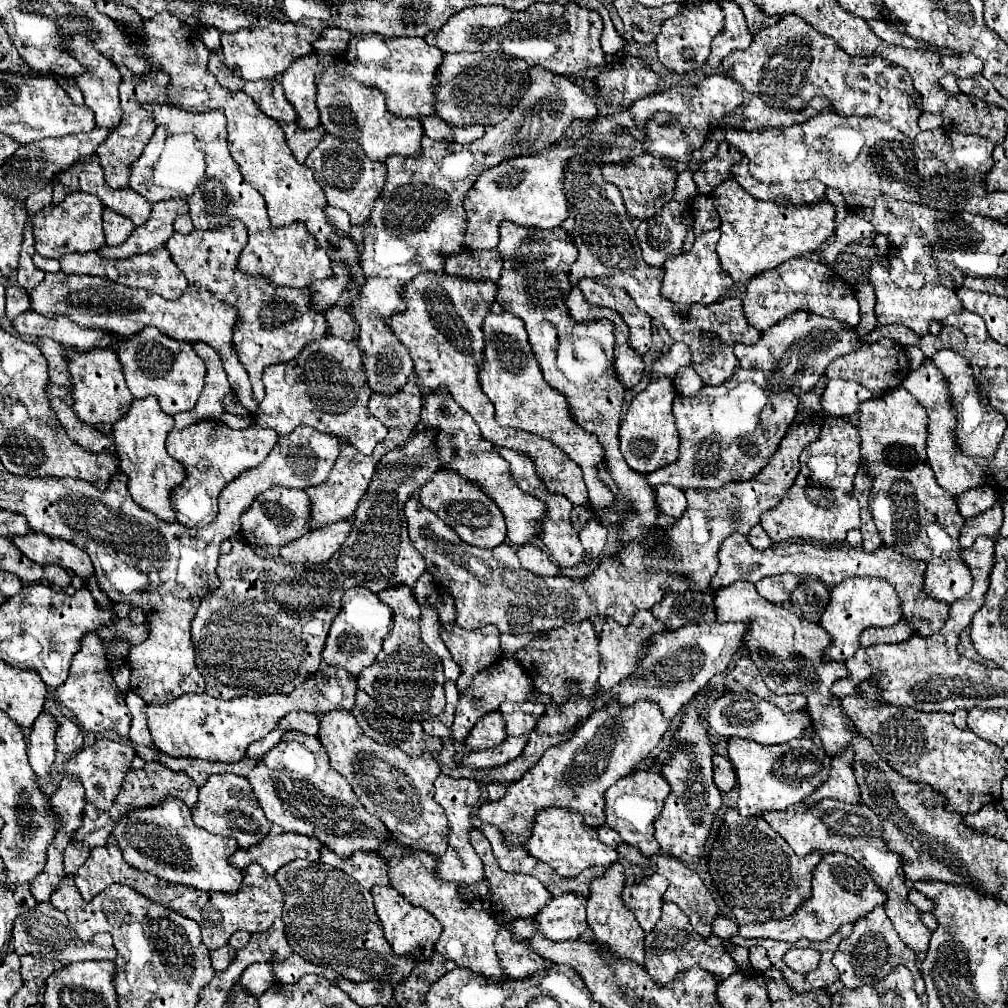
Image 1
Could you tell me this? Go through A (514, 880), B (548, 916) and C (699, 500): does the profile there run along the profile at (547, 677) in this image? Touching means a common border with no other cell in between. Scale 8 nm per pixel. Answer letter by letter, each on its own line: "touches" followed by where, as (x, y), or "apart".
A: apart
B: apart
C: touches (567, 624)

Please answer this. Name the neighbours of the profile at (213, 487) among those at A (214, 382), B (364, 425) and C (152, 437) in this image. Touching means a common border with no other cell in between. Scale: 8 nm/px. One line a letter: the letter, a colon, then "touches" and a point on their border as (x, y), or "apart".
A: touches (196, 422)
B: touches (268, 427)
C: touches (184, 469)

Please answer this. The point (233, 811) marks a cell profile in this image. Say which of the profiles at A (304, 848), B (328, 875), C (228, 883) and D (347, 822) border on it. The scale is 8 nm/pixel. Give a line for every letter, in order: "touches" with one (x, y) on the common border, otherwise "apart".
A: touches (259, 841)
B: apart
C: touches (210, 832)
D: touches (258, 801)

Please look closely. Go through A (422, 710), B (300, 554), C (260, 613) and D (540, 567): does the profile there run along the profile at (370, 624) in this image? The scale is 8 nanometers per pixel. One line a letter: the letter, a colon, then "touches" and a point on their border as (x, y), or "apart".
A: touches (385, 635)
B: apart
C: touches (340, 608)
D: apart

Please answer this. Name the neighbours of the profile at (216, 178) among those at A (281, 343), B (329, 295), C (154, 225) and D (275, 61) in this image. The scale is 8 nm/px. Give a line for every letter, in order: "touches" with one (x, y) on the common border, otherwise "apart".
A: touches (242, 251)
B: touches (326, 278)
C: touches (173, 198)
D: apart

